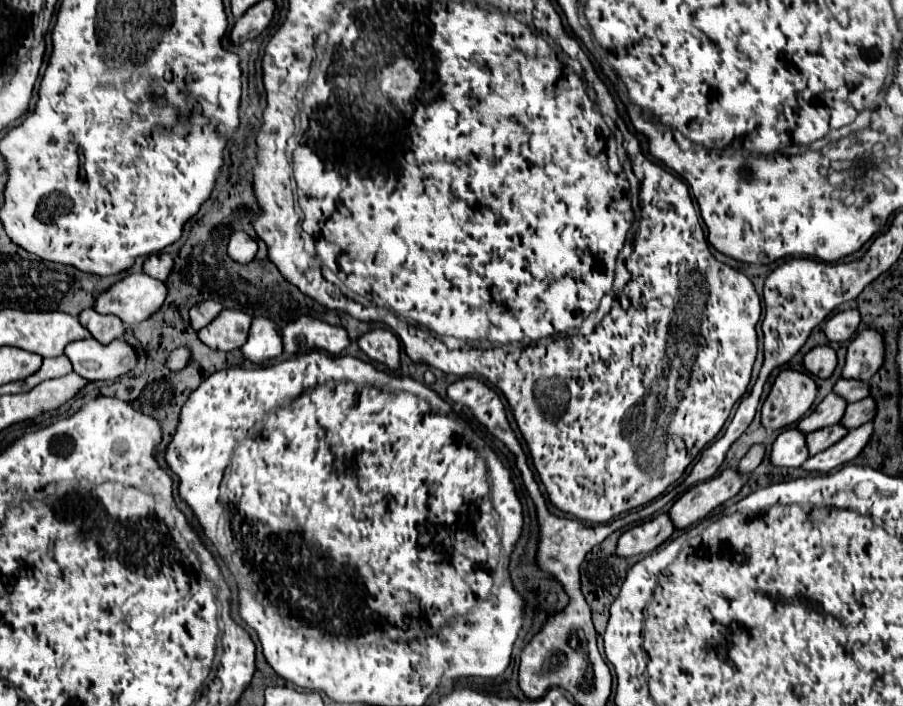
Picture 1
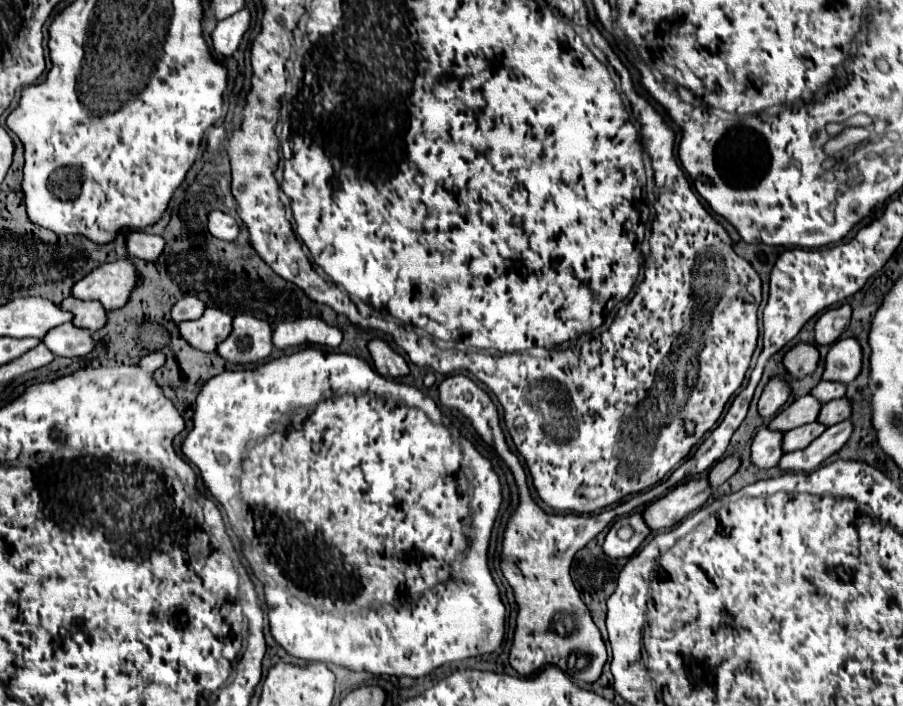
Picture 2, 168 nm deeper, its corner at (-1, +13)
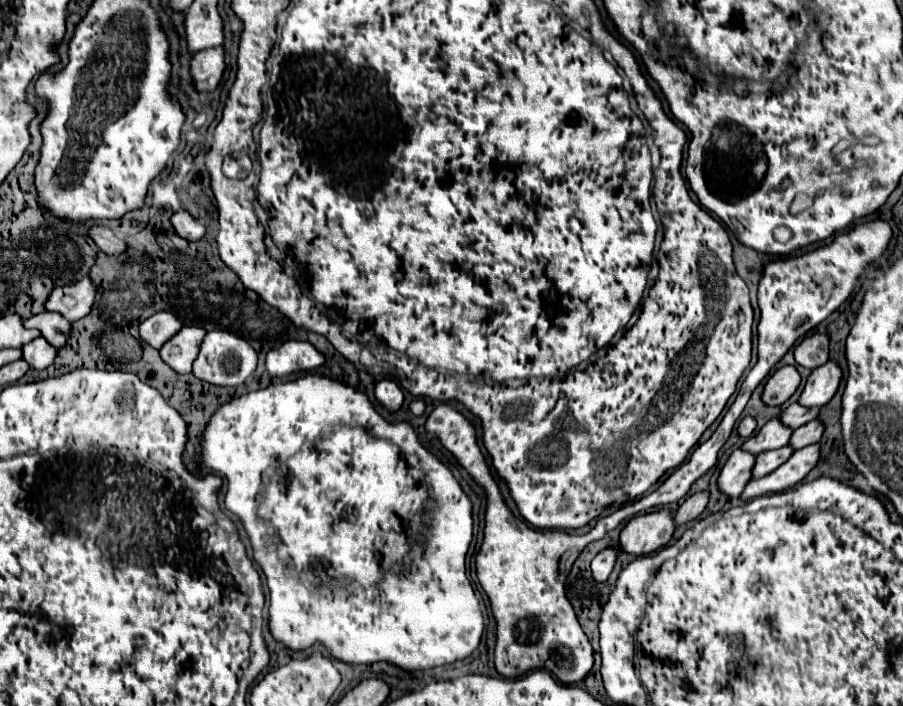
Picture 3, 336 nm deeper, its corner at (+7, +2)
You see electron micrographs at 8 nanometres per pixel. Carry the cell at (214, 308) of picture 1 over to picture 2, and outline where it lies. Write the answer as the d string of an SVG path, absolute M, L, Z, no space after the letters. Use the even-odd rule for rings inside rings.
M188 296L188 298L182 298L178 300L174 306L172 306L172 322L174 324L180 324L184 320L196 320L200 318L204 312L204 304L200 300L196 300L194 296Z

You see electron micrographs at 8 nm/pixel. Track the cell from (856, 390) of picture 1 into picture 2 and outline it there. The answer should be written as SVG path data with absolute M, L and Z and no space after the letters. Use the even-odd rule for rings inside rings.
M820 382L816 384L810 394L820 402L820 404L826 404L834 398L844 398L846 394L846 386L844 384L828 384L828 382Z

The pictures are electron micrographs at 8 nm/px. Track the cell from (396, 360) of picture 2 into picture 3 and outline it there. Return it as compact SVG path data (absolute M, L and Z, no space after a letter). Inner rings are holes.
M382 379L376 383L376 399L390 411L396 411L400 409L402 401L404 401L404 395L402 395L402 389L394 383L394 381L388 381L388 379Z

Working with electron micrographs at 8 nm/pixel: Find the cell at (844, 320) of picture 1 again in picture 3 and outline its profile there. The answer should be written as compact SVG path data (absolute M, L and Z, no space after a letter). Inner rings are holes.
M816 331L812 335L808 335L796 349L794 349L794 357L796 363L808 369L816 369L822 363L828 361L828 343L830 343L830 335L826 331Z

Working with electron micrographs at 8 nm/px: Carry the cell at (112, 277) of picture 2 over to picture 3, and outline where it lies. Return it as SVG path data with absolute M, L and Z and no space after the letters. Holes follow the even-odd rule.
M84 277L74 285L56 287L46 301L46 309L60 313L68 321L78 321L92 311L92 301L96 301L96 283Z

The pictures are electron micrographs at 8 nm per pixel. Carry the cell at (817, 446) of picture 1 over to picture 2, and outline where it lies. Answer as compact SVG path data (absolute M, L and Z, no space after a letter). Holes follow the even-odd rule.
M806 424L806 426L800 426L800 428L794 428L794 430L788 430L784 432L782 436L782 452L794 452L794 450L802 450L804 446L808 446L814 438L820 436L820 432L824 430L822 424Z

